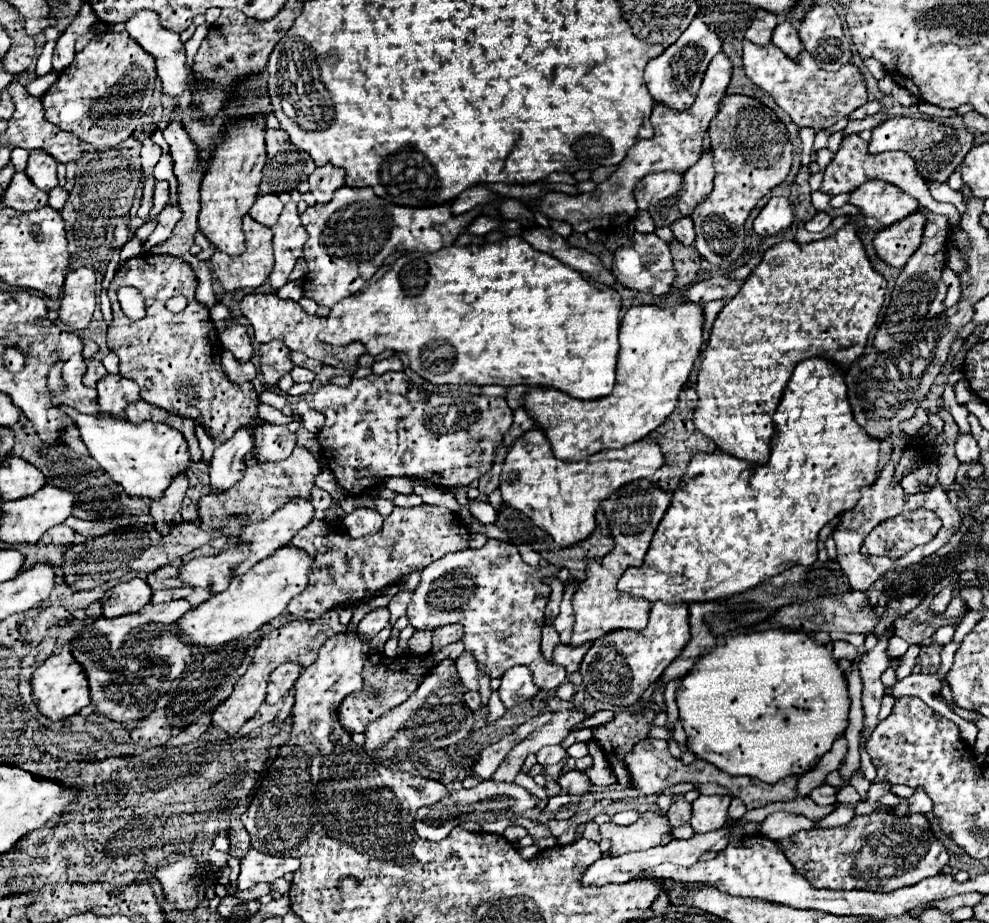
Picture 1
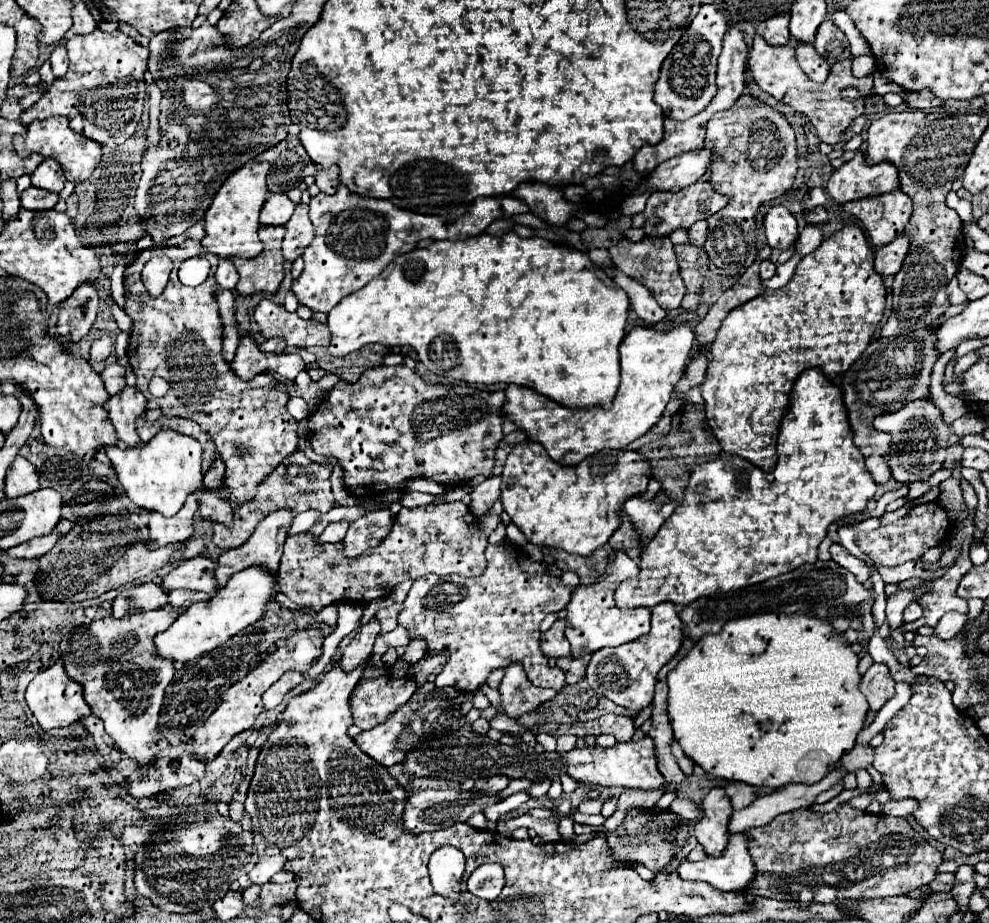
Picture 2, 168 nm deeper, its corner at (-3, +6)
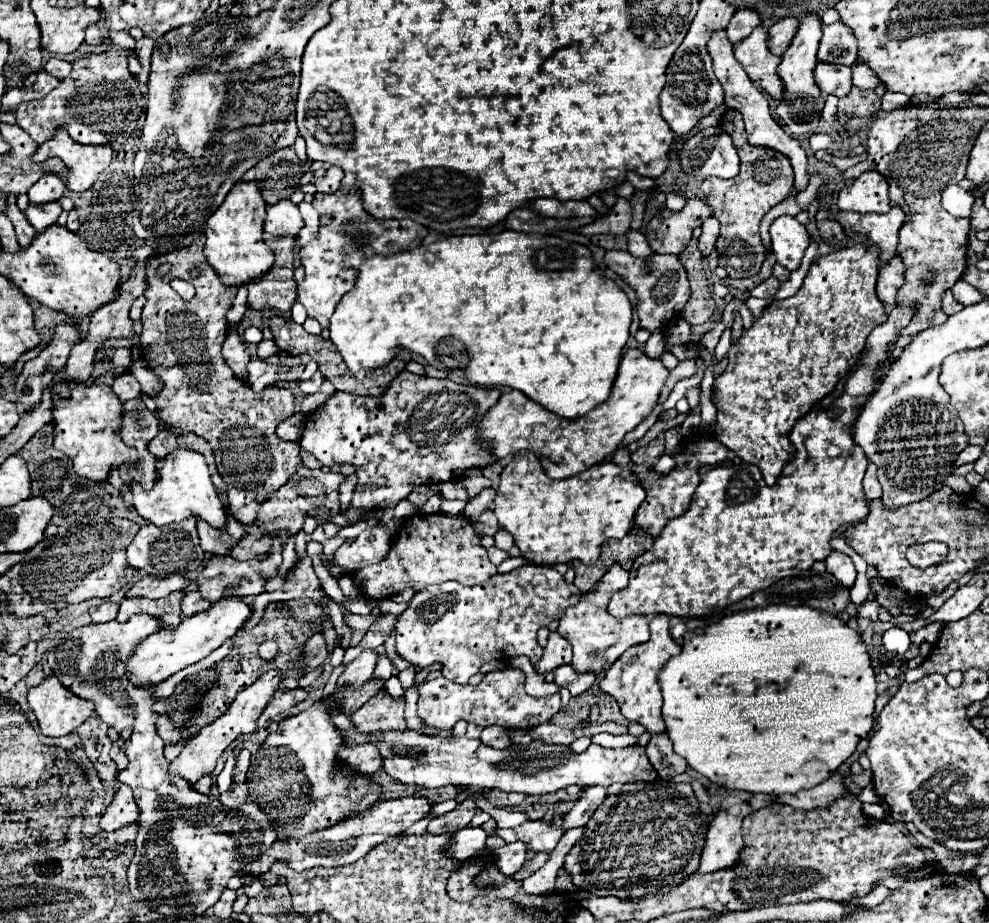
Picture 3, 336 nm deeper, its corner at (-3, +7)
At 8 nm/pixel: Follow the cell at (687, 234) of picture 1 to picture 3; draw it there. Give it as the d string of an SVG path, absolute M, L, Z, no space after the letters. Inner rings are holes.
M709 217L709 219L701 225L701 229L703 229L703 233L701 233L701 237L699 237L699 251L701 251L705 257L709 257L709 253L711 253L713 247L715 247L715 241L717 241L717 237L719 237L719 221L717 221L715 217Z

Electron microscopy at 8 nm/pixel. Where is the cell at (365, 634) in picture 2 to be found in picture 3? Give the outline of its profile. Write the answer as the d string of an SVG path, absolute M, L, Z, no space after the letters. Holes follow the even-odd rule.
M371 649L361 651L361 655L345 667L337 685L339 687L349 687L349 689L359 689L361 685L365 685L373 677L375 663L377 663L377 655Z

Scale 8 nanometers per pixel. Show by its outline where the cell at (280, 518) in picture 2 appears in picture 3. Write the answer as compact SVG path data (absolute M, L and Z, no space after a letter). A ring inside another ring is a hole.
M273 541L273 547L267 555L259 557L259 563L247 563L247 561L237 561L233 557L211 557L197 577L197 587L203 599L209 603L217 603L221 597L255 597L265 589L265 581L269 577L277 577L277 567L281 565L281 541Z

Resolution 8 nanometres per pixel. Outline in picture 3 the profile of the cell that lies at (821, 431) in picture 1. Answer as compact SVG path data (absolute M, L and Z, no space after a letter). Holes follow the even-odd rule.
M913 303L913 305L897 305L897 307L893 307L893 309L889 311L889 319L887 319L885 323L877 325L877 327L871 331L871 335L867 337L867 347L865 347L865 351L863 351L863 357L861 357L861 361L859 361L859 367L849 375L849 379L847 379L847 383L845 383L845 389L843 389L841 397L835 399L835 403L829 407L836 409L833 409L832 413L828 411L811 411L811 413L807 413L807 417L803 417L803 419L797 421L797 425L795 425L793 431L791 431L791 443L795 445L797 451L795 451L795 457L789 461L789 465L783 469L783 473L781 473L777 485L767 487L765 481L763 481L763 477L761 477L761 471L759 471L755 465L749 465L749 463L739 463L739 465L733 465L733 467L723 467L723 465L719 465L719 467L713 467L709 473L705 473L703 479L701 479L701 483L699 483L699 487L697 487L697 491L695 491L695 495L693 495L693 501L691 501L689 509L687 509L681 517L675 517L675 519L671 519L671 521L665 525L665 529L661 531L661 535L655 539L651 551L643 553L641 557L637 557L637 559L633 561L633 569L629 571L629 585L611 597L607 611L609 611L613 617L617 617L617 619L623 619L623 617L627 617L627 615L659 615L659 613L673 615L673 617L683 617L683 619L685 619L685 617L709 619L709 617L717 617L719 613L723 613L729 605L739 603L739 601L745 599L745 597L751 597L755 591L767 589L771 583L775 583L775 581L787 577L789 573L811 569L811 565L813 565L815 561L827 559L827 555L833 551L831 545L829 545L833 533L835 533L839 527L843 527L843 525L857 523L857 521L865 519L867 513L869 513L869 507L867 507L867 501L865 501L863 489L861 489L861 481L863 481L863 475L865 475L865 469L867 469L867 463L869 463L869 461L865 459L863 449L861 449L859 445L855 445L853 434L851 435L851 427L853 428L859 411L863 409L863 405L867 403L867 400L871 397L871 393L875 391L875 383L877 383L877 379L879 379L879 369L881 369L881 365L885 365L885 363L891 359L891 349L889 349L889 347L891 347L893 343L897 343L899 331L901 331L903 327L909 325L909 321L915 317L915 313L917 313L917 305L915 305L915 303Z

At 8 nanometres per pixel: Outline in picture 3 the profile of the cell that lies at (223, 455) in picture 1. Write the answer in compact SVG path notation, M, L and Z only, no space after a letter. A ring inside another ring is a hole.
M197 521L199 531L199 545L205 553L211 555L229 555L235 539L225 529L211 529L205 521Z

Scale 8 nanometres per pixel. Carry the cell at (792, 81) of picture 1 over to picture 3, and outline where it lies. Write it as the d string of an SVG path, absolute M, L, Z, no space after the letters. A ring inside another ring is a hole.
M763 25L755 27L743 41L737 41L733 45L733 55L743 65L749 79L755 81L765 93L773 99L783 97L783 83L777 75L777 65L781 59L767 49L767 29L763 29Z

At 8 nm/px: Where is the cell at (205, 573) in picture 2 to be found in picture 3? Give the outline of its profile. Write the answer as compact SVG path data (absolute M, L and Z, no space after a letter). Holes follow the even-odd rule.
M169 573L163 577L143 577L135 585L129 587L125 597L147 597L147 599L163 599L173 591L183 591L189 585L187 579L183 579L177 573Z

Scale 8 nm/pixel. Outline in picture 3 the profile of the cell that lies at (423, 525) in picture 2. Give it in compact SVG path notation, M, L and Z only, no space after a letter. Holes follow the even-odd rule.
M417 513L401 523L399 535L393 541L389 555L381 563L361 569L353 581L369 599L385 599L405 591L407 587L421 591L427 585L445 581L475 585L487 581L495 573L497 567L489 561L485 547L481 547L481 537L473 531L473 525L465 517Z

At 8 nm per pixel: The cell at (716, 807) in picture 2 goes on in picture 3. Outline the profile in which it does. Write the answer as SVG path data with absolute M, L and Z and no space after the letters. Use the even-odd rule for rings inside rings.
M741 799L739 805L723 805L723 809L715 815L707 831L707 845L701 855L699 873L729 869L739 861L743 845L741 837L741 815L749 815L753 809L749 803Z

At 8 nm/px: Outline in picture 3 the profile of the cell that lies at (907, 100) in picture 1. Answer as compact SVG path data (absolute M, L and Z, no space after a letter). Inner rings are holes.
M952 92L941 96L935 106L939 108L957 108L959 105L966 105L970 100L969 93Z

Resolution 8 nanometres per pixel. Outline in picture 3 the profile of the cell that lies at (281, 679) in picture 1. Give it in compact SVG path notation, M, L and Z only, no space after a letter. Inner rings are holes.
M291 689L291 691L287 691L287 693L277 693L277 695L269 701L269 705L267 705L267 709L263 711L263 715L259 717L259 729L261 729L269 719L285 713L287 709L291 709L293 705L297 705L297 703L301 703L301 701L305 701L305 699L307 699L307 691L305 691L305 689Z

